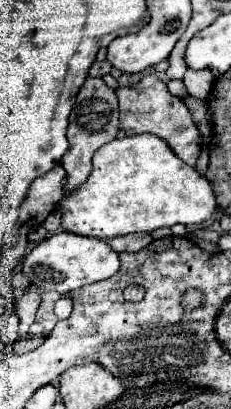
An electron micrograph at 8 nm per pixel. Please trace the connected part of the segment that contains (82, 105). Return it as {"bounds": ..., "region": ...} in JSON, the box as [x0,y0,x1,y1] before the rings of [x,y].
{"bounds":[61,77,119,195],"region":[[[89,77],[83,83],[83,87],[77,95],[77,101],[73,105],[73,111],[69,115],[69,127],[67,127],[69,149],[61,159],[61,165],[67,171],[67,185],[63,187],[63,195],[71,195],[73,191],[79,189],[79,185],[83,185],[89,179],[89,175],[93,171],[91,159],[93,159],[95,151],[99,147],[103,147],[105,143],[117,139],[117,131],[119,131],[119,109],[117,109],[115,91],[109,89],[101,77],[97,77],[97,79]]]}

